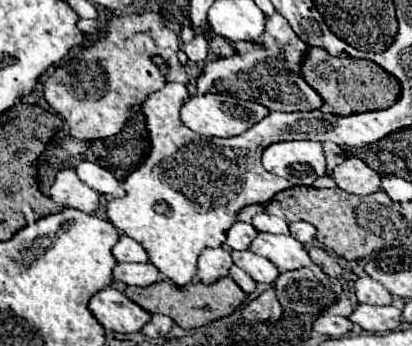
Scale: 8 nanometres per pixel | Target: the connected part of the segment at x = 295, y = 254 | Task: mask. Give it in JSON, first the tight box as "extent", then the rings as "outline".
{"extent":[250,233,312,271],"outline":[[[260,233],[250,245],[250,251],[270,259],[280,271],[292,271],[292,269],[308,267],[312,263],[302,243],[298,243],[290,235]]]}

